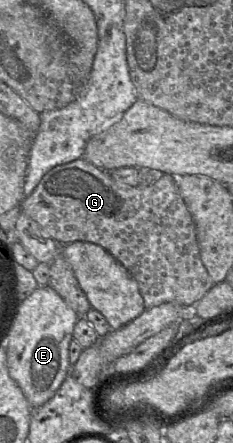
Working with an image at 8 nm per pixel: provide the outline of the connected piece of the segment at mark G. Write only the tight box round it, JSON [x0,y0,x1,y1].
[19,158,215,308]

